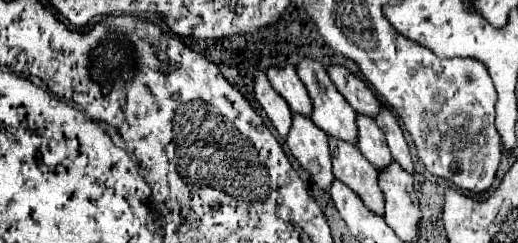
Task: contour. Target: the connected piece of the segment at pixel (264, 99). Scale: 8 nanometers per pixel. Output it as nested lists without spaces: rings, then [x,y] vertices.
[[[258,72],[258,76],[254,78],[254,94],[256,100],[262,104],[264,112],[268,114],[268,118],[272,120],[272,124],[276,126],[278,134],[286,136],[292,124],[290,108],[286,108],[286,100],[282,100],[282,96],[278,96],[274,88],[270,88],[270,82],[266,80],[266,72]]]

